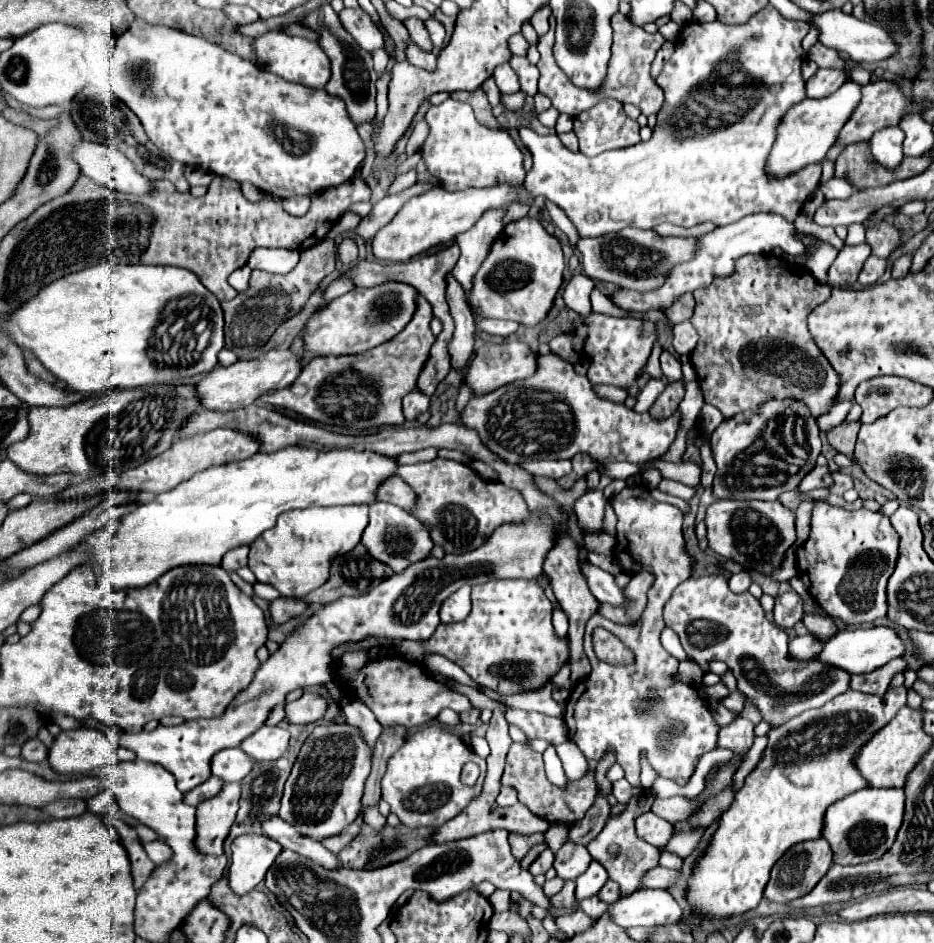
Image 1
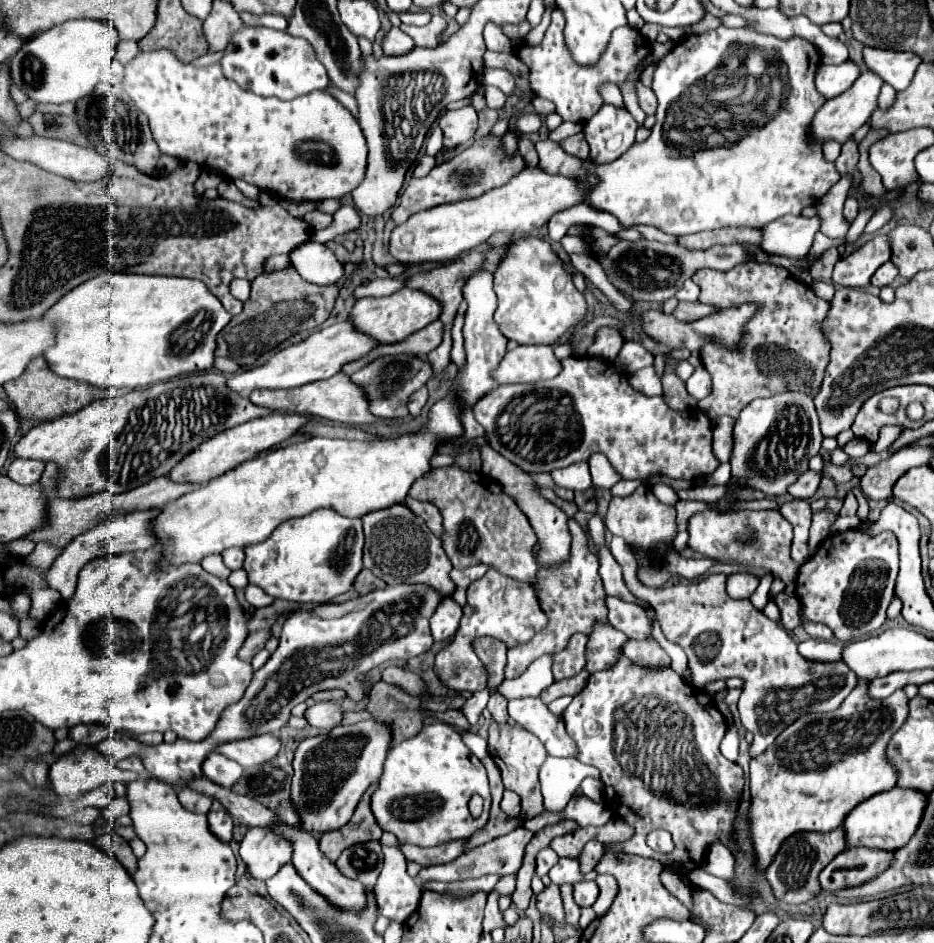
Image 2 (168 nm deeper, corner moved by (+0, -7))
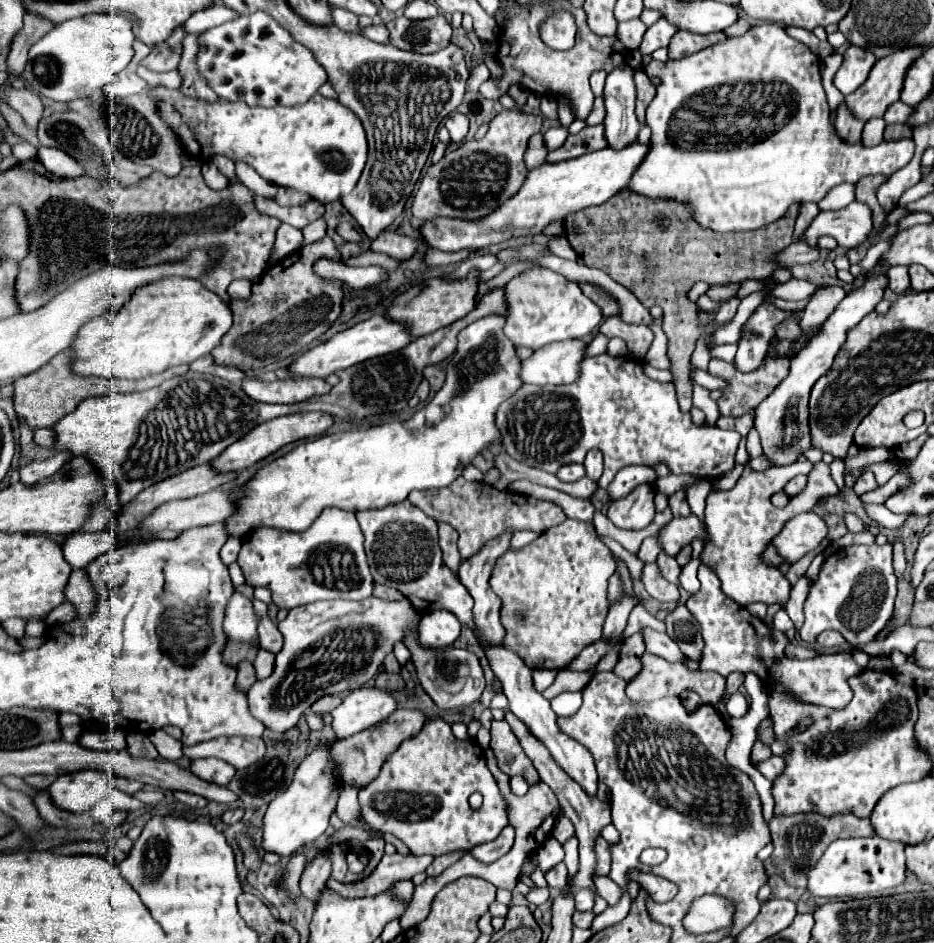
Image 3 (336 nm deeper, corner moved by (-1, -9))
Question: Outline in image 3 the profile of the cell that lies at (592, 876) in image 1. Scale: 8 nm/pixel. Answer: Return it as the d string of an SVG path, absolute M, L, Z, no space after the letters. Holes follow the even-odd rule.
M579 890L577 896L575 896L575 906L577 906L577 910L581 910L581 912L593 910L593 892L589 892L589 890Z

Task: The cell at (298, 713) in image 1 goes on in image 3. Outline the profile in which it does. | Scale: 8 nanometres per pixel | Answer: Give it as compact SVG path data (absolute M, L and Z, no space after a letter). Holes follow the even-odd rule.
M361 686L345 696L333 716L333 730L339 738L349 738L363 728L371 728L389 718L397 710L397 698L391 690L377 686Z

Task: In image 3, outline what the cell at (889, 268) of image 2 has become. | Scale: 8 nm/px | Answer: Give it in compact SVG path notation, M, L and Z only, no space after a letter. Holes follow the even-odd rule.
M893 266L887 276L889 276L889 290L893 290L895 294L903 294L909 290L911 280L907 266Z

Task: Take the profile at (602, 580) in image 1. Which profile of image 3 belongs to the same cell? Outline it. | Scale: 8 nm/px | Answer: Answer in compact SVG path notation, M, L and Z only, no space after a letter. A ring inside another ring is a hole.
M643 628L641 630L645 636L645 644L647 644L647 652L657 654L661 658L665 658L667 662L687 662L687 656L679 650L677 642L673 642L667 634L651 630L651 628Z

